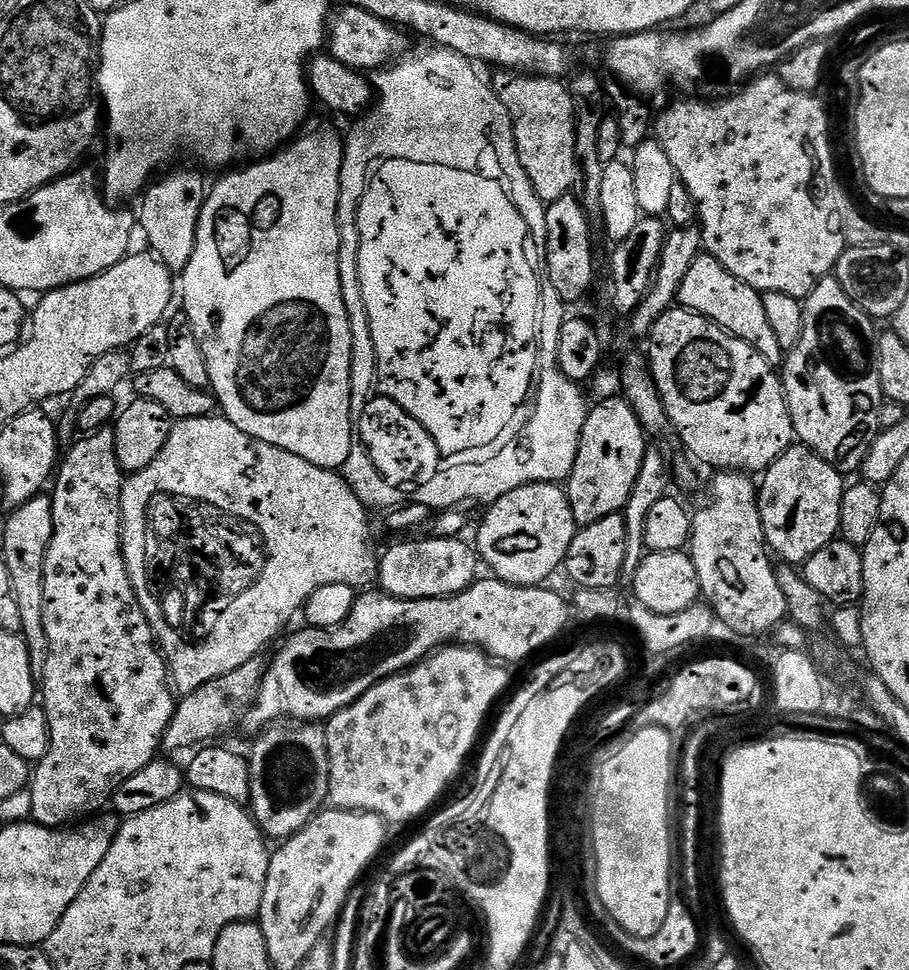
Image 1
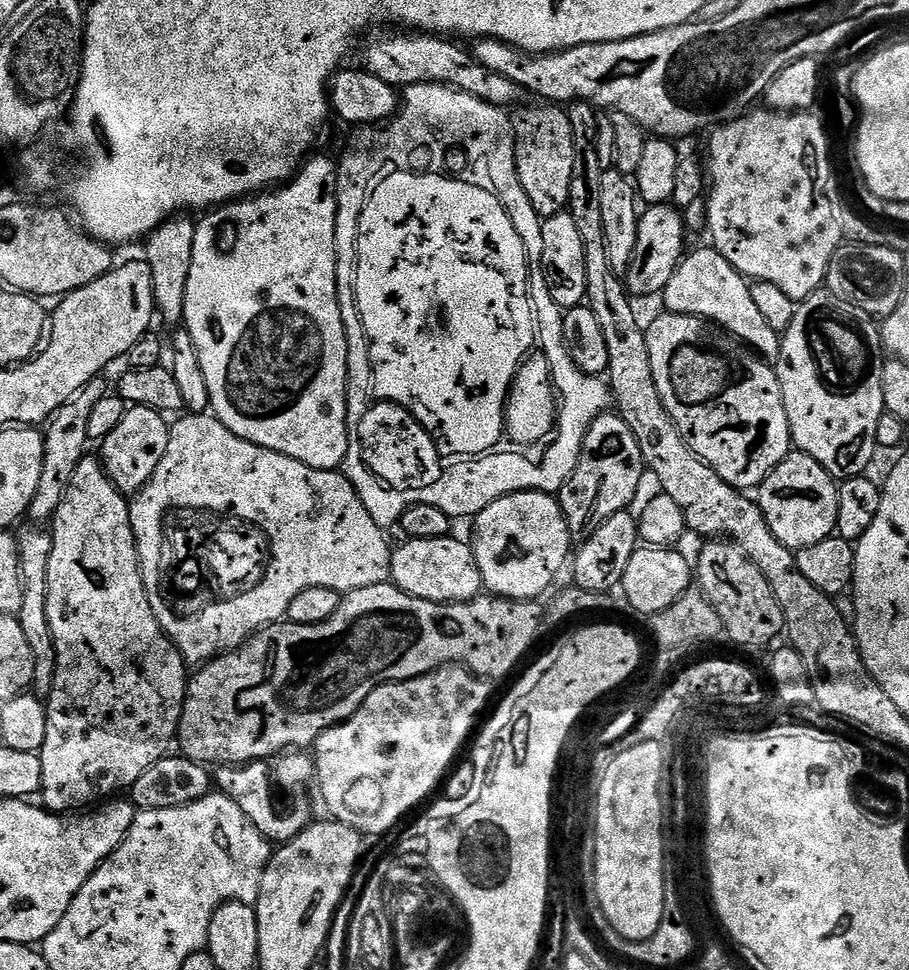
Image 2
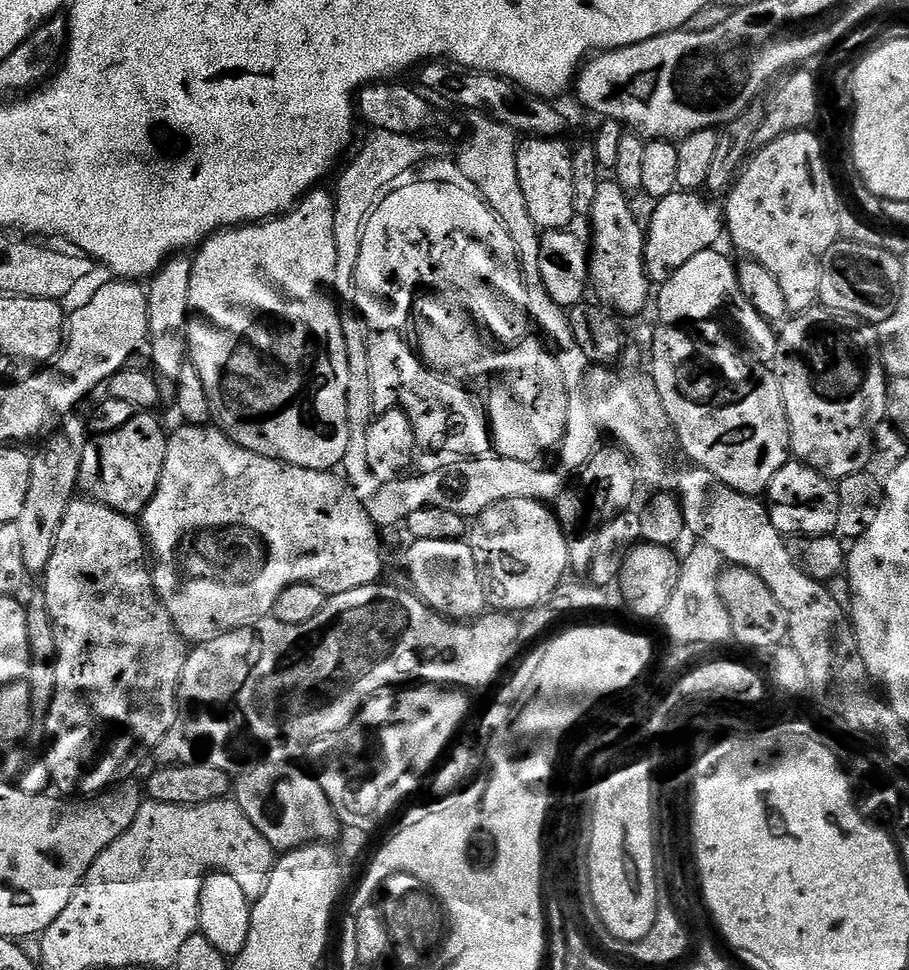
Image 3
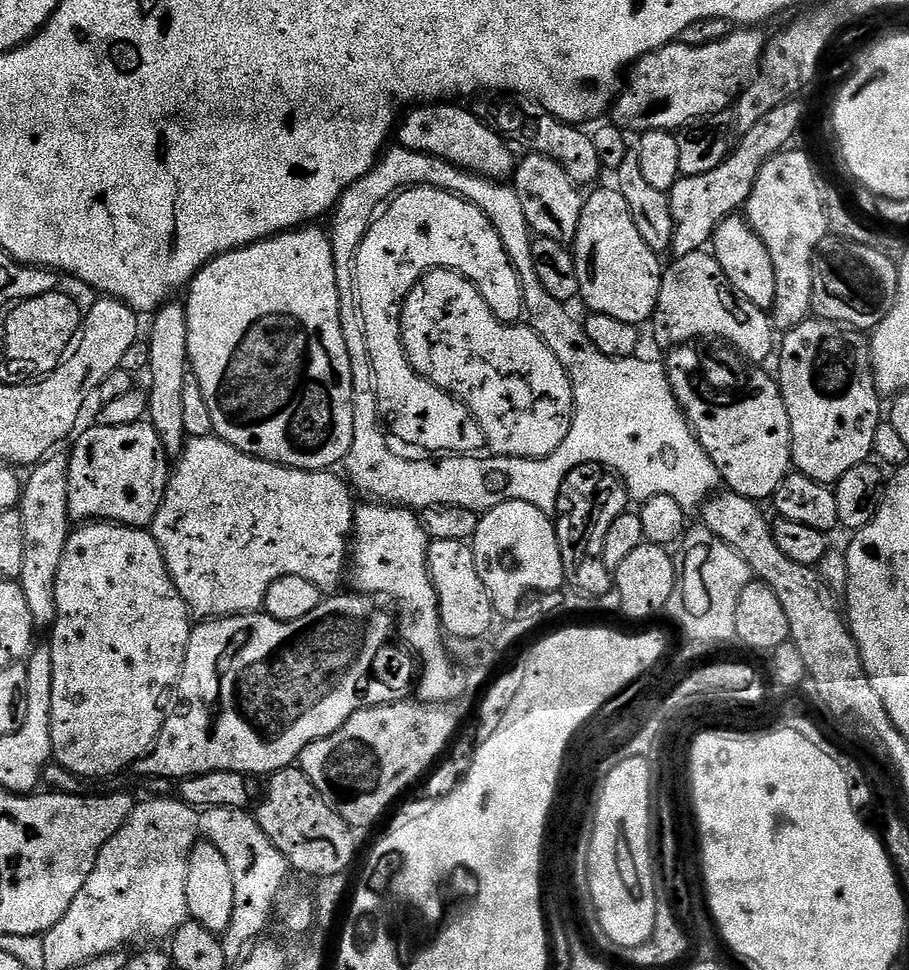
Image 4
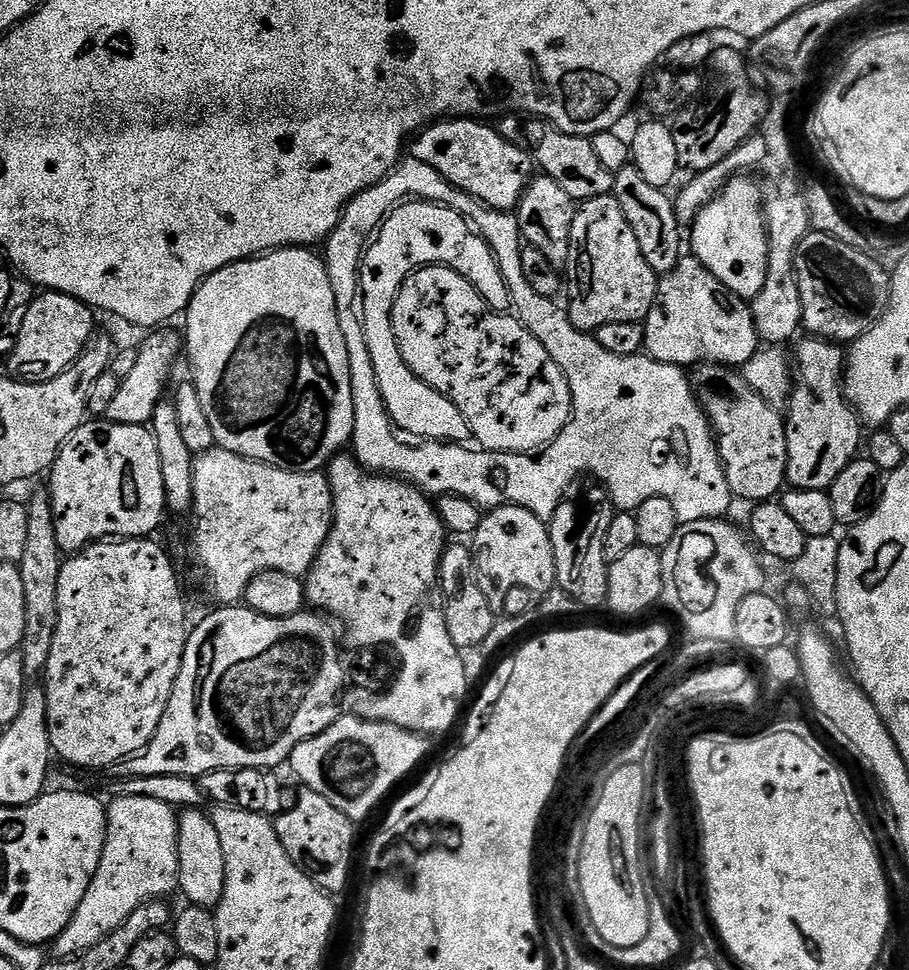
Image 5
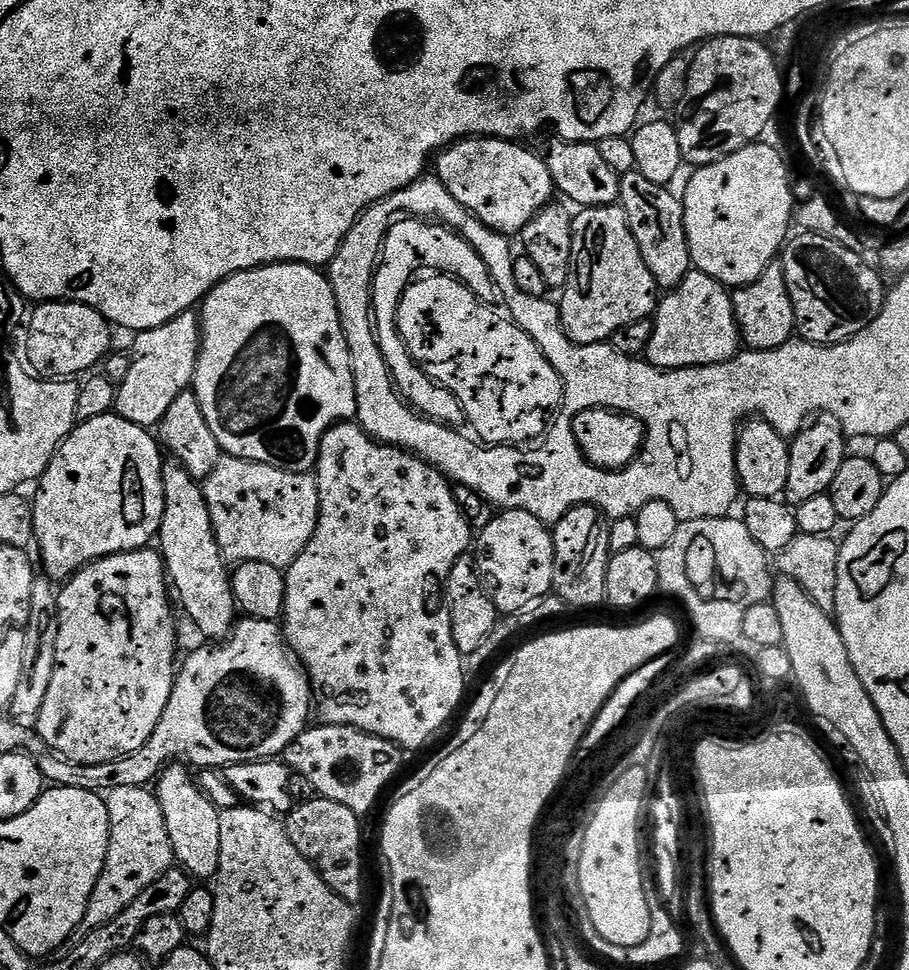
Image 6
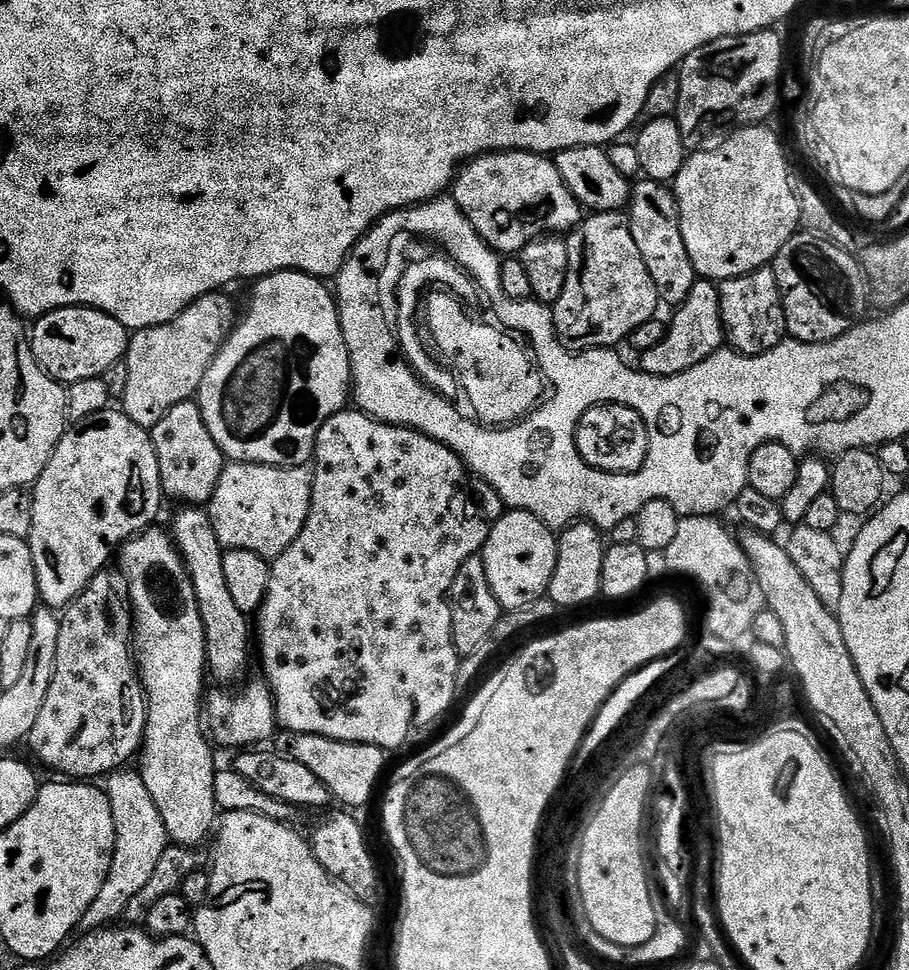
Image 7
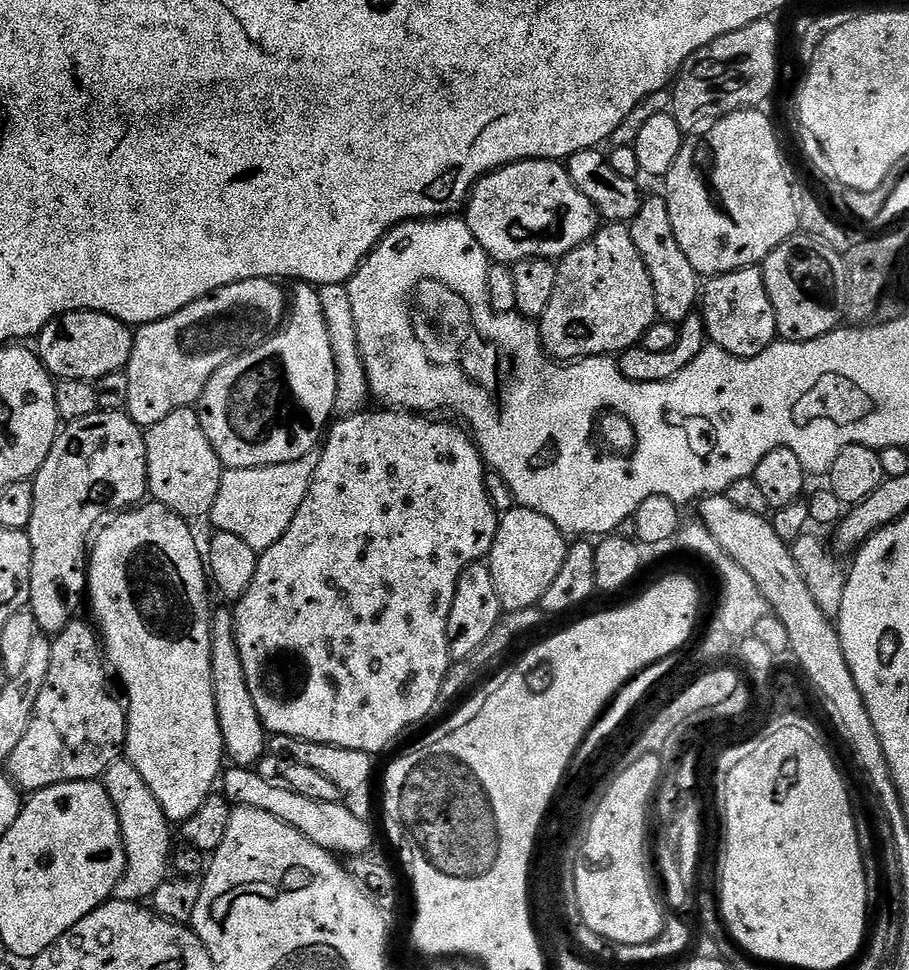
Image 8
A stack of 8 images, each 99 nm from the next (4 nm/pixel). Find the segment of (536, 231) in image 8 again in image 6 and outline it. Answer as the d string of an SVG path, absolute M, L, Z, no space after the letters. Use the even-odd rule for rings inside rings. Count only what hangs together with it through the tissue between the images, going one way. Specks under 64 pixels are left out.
M473 136L467 140L458 140L455 144L445 148L443 152L439 153L434 160L434 172L436 168L435 175L438 177L441 184L446 186L446 190L452 195L459 204L466 206L466 210L470 210L473 214L476 215L482 223L486 226L490 226L495 229L496 232L502 232L505 236L512 238L516 235L523 233L523 230L528 223L530 223L535 216L541 212L547 206L547 204L553 203L554 196L552 192L557 191L556 183L552 180L552 175L548 169L547 159L543 155L540 156L536 152L531 152L528 148L523 148L525 145L523 143L517 142L515 140L495 140L493 136Z

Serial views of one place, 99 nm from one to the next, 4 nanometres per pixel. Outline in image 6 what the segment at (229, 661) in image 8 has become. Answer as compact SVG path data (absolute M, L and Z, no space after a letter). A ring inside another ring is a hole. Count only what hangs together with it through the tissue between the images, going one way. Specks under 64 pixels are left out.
M168 458L164 460L162 470L162 490L164 491L164 513L158 537L158 551L164 558L164 571L174 589L175 599L178 604L180 599L185 614L192 619L193 626L205 636L205 641L226 640L232 635L232 630L236 626L238 609L232 593L230 568L216 541L214 522L210 522L210 506L206 506L204 485L201 481L194 479L190 470L183 468L176 460Z

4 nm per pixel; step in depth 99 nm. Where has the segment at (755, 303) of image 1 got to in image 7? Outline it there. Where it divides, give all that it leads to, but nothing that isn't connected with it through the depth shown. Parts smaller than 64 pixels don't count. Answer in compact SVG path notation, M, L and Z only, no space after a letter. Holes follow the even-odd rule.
M697 279L694 290L690 290L688 301L675 309L672 320L667 321L668 333L654 350L639 353L638 367L651 376L673 376L682 374L710 358L710 354L725 347L726 337L720 314L720 290L713 281Z

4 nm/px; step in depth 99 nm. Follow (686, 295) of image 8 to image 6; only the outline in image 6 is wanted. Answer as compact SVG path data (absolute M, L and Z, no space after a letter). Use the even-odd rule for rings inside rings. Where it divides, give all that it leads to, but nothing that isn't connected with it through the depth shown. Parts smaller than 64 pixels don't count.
M626 172L620 177L620 207L626 210L626 218L630 230L634 234L634 242L638 242L638 250L642 250L642 262L646 262L646 270L654 278L657 289L671 290L677 288L686 278L686 274L693 271L692 259L690 258L690 246L686 238L686 222L684 221L684 206L679 195L672 193L671 187L650 182L646 174L641 172Z

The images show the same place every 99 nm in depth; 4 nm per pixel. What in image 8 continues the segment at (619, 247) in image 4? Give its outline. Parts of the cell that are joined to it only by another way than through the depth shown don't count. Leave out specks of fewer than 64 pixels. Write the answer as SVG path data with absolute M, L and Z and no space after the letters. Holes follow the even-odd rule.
M624 222L605 223L581 248L559 261L550 306L540 315L540 343L557 362L579 362L587 356L623 354L643 341L646 330L657 323L654 286L650 274L634 246L632 229Z

